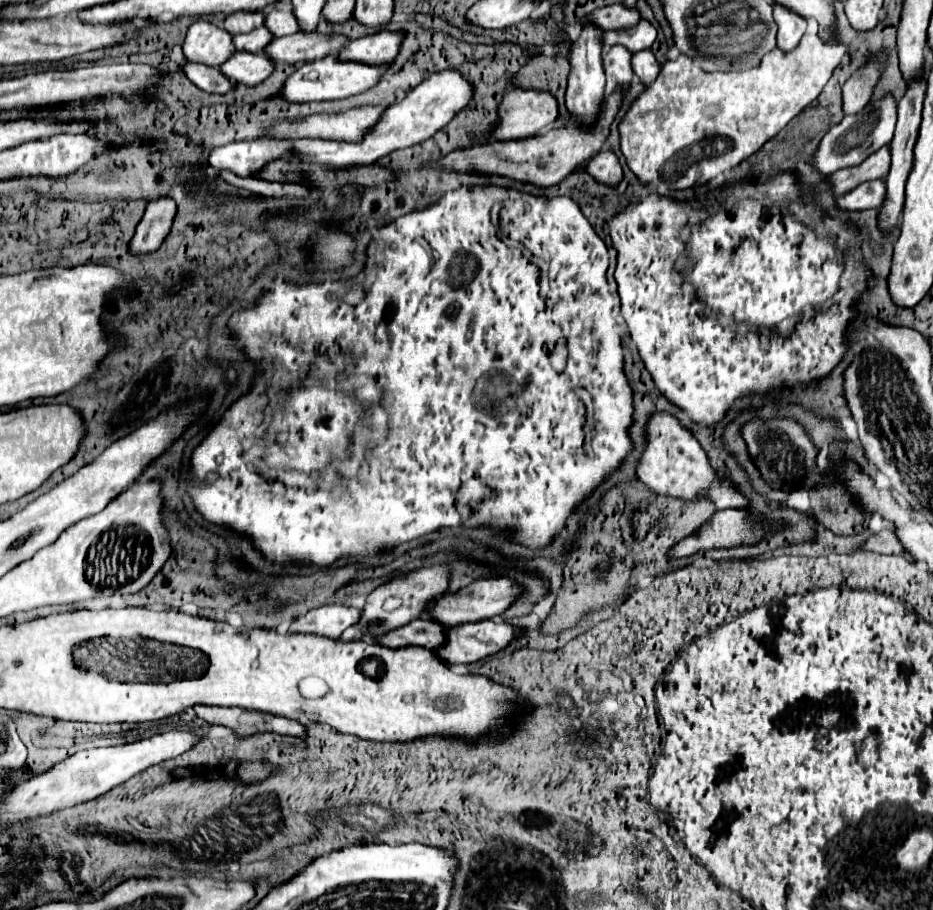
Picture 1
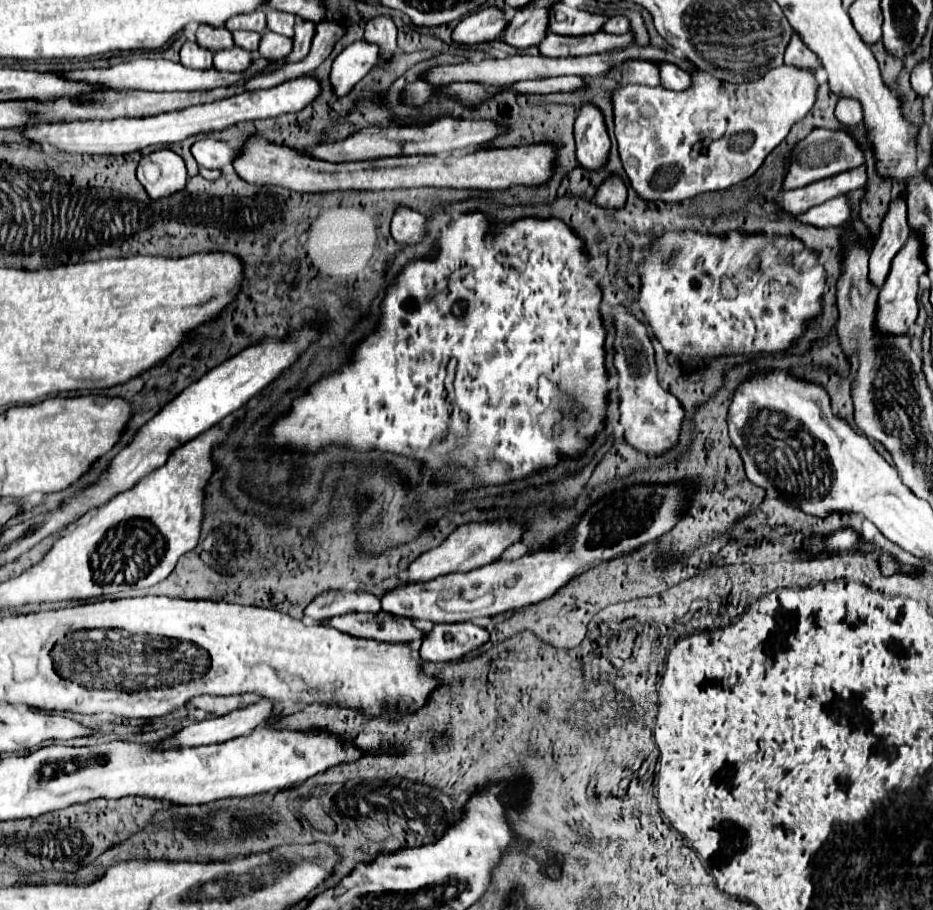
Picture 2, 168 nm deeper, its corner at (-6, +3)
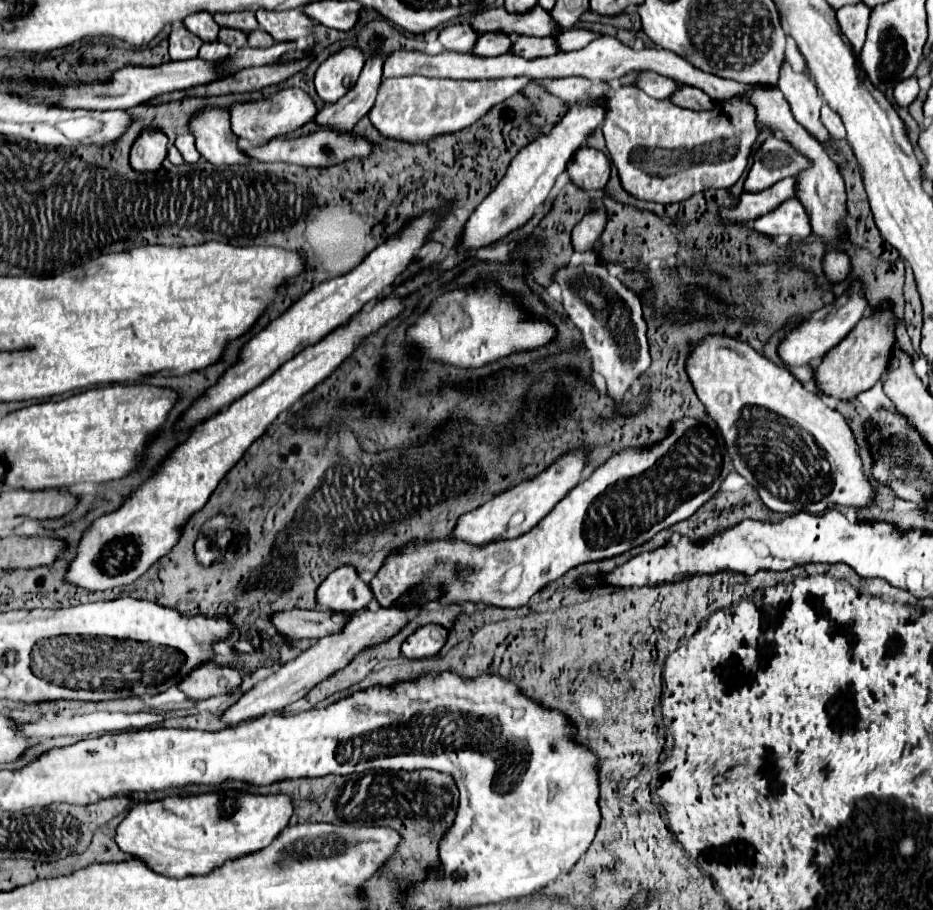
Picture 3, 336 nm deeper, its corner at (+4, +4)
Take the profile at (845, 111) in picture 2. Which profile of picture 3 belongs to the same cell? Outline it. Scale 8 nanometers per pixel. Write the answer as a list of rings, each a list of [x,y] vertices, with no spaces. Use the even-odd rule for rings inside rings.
[[[822,106],[822,114],[820,114],[820,122],[826,126],[826,130],[830,132],[832,138],[836,140],[844,140],[846,138],[846,130],[842,124],[842,118],[830,108],[830,106]]]

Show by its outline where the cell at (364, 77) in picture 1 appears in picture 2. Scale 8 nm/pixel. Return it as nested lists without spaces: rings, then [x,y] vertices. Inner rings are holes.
[[[304,75],[290,79],[286,83],[280,83],[270,89],[256,89],[256,91],[244,91],[240,95],[232,95],[228,99],[220,99],[214,103],[188,107],[184,111],[174,111],[166,115],[154,115],[144,119],[110,119],[110,121],[86,121],[86,123],[36,123],[26,127],[26,137],[40,143],[40,145],[52,145],[58,151],[64,153],[88,153],[88,155],[104,155],[104,153],[132,153],[140,151],[148,145],[158,143],[176,143],[192,135],[200,133],[212,133],[222,131],[230,125],[236,125],[240,121],[256,121],[256,119],[268,119],[278,117],[282,113],[298,113],[306,105],[310,105],[322,91],[320,81],[314,75]]]

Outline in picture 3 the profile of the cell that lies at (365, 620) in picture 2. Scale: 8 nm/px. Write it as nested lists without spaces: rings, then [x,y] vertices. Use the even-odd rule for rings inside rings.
[[[288,610],[288,612],[278,612],[272,614],[272,624],[278,634],[290,640],[300,640],[300,638],[324,638],[328,634],[334,634],[340,630],[342,624],[336,624],[332,620],[332,614],[322,614],[316,610]]]

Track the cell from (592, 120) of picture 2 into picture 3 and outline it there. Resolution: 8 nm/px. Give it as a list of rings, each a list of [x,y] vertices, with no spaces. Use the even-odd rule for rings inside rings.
[[[580,148],[568,162],[570,180],[582,190],[602,190],[610,178],[610,160],[594,148]]]

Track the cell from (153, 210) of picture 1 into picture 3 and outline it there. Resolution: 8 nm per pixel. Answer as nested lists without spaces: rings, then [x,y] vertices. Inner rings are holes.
[[[144,130],[130,152],[130,162],[136,170],[158,170],[166,158],[168,138],[160,130]]]

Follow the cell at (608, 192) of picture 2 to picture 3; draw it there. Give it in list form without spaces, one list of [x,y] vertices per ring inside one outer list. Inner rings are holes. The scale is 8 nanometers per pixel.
[[[596,208],[592,214],[586,214],[572,230],[572,246],[576,252],[588,252],[600,238],[606,226],[606,210]]]

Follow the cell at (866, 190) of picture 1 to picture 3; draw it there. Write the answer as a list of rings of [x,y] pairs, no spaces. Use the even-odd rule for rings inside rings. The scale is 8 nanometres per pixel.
[[[788,198],[772,212],[756,218],[752,222],[752,228],[758,230],[760,234],[768,234],[774,238],[784,234],[784,236],[802,240],[810,234],[808,214],[804,212],[804,208],[800,206],[800,202],[796,198]]]

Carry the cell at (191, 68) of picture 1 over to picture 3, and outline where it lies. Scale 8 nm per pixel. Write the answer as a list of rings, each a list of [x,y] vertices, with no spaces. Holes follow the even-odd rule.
[[[186,26],[172,28],[170,32],[170,58],[172,60],[192,60],[198,56],[202,40],[192,34]]]

